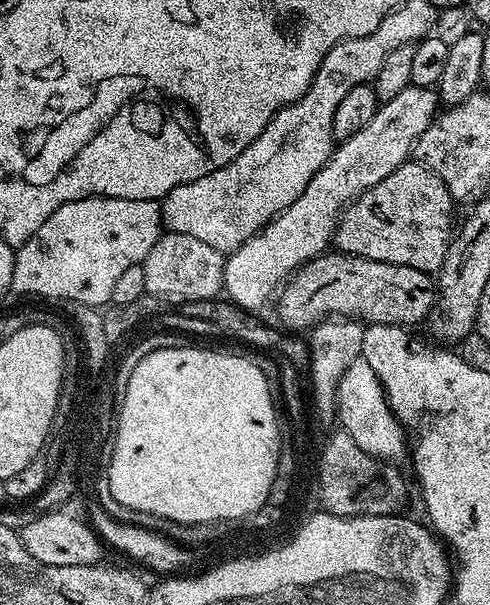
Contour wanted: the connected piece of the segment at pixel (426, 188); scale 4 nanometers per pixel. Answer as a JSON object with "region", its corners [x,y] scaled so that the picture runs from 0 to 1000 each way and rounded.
{"region":[[[847,266],[822,269],[702,344],[686,370],[684,413],[755,431],[896,450],[927,393],[922,342],[927,331],[912,306],[878,278]]]}

